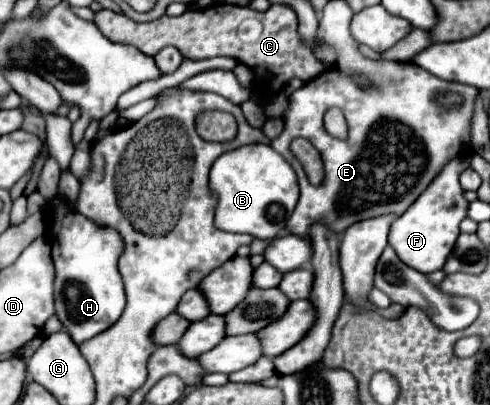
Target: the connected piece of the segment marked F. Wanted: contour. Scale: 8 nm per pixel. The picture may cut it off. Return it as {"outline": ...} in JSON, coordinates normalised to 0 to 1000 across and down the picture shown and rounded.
{"outline":[[[937,385],[920,395],[900,420],[900,430],[876,454],[876,464],[839,504],[839,514],[831,514],[831,523],[806,538],[798,553],[794,602],[831,657],[863,677],[904,662],[937,583],[937,548],[953,533],[957,499],[945,489],[945,469],[937,459],[937,430],[949,415],[957,415],[957,390]]]}

